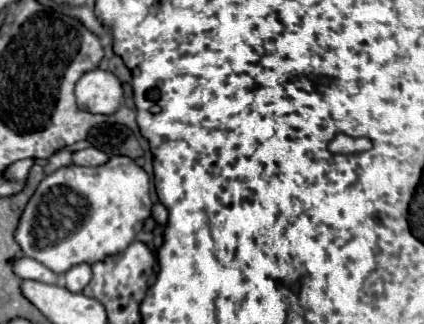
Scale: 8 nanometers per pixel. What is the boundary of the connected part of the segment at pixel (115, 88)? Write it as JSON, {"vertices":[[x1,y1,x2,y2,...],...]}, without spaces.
{"vertices":[[93,69,77,81,75,97,77,105,85,111,113,115,123,103,123,87,111,71]]}

